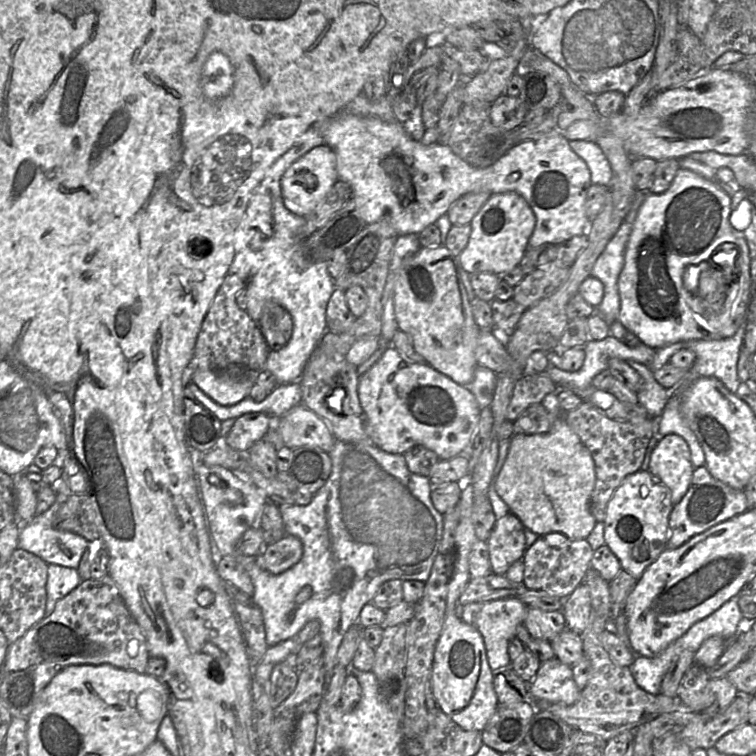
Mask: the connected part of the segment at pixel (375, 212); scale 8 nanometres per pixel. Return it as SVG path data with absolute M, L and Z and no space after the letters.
M338 112L315 122L311 127L319 131L324 144L336 154L339 180L350 185L352 199L366 224L386 220L398 235L418 235L447 214L451 205L465 194L515 192L527 201L536 217L529 248L545 243L560 245L577 235L588 236L592 221L586 215L585 201L587 190L592 185L591 173L585 161L571 149L569 140L559 130L553 130L537 140L526 140L515 145L493 165L477 168L455 155L446 144L438 142L424 145L412 139L397 120L383 121L375 117Z

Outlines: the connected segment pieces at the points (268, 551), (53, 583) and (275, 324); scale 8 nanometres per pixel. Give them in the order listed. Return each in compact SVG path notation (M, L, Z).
M286 534L281 539L269 544L262 551L261 565L272 574L280 574L301 559L303 555L303 544L301 540Z
M49 564L46 583L47 602L45 616L51 614L58 601L74 590L81 582L82 579L77 569Z
M274 301L264 304L257 324L270 351L282 349L291 338L292 318L282 306Z

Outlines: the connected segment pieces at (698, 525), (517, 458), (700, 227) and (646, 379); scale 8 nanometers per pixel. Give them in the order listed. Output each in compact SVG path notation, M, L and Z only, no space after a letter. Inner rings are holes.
M705 465L695 468L689 489L682 500L673 506L669 517L667 549L675 549L693 536L739 515L749 509L744 490L730 487L714 478Z
M557 392L547 394L541 403L548 410L548 412L550 412L552 415L556 415L556 419L554 420L551 429L546 434L513 435L508 456L496 482L496 491L505 504L509 507L510 513L517 516L526 529L531 530L538 536L544 536L548 533L561 533L572 540L586 540L597 523L596 519L590 511L590 498L596 480L594 460L590 451L582 443L579 436L572 430L572 428L566 422L565 418L562 416L563 410L560 406Z
M679 168L670 187L665 192L660 194L647 192L646 198L643 201L642 205L640 206L638 210L638 214L634 221L632 232L625 251L624 265L618 279L618 290L620 296L620 311L618 314L618 320L623 324L623 326L628 331L634 333L645 345L653 349L659 349L665 345L676 343L679 341L726 339L733 336L738 330L738 328L743 323L746 322L748 307L751 301L751 259L750 259L749 247L743 231L738 230L731 221L731 215L732 215L731 205L732 205L732 195L727 193L716 180L706 179L691 170L687 170L683 168ZM724 244L729 245L737 252L734 258L735 261L733 261L735 270L732 272L731 277L727 276L726 278L728 280L728 285L734 282L734 291L732 291L731 294L729 293L723 305L723 308L719 314L717 314L716 316L704 316L702 314L705 314L706 310L704 309L703 306L700 307L701 300L697 298L696 295L691 294L689 291L686 290L683 284L683 275L686 268L689 265L698 264L701 261L706 261L709 255L712 254L714 255L717 264L721 265L720 260L722 259L718 256L717 252L721 252L721 250L719 249L721 249L724 246Z
M629 361L629 364L642 378L642 384L637 392L639 404L646 409L652 419L658 420L666 407L670 391L659 384L649 366L635 361Z

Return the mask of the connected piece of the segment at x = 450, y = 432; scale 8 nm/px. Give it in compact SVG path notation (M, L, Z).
M391 345L384 351L378 361L367 372L359 377L358 393L360 404L364 412L364 418L366 420L367 437L381 450L392 454L404 454L414 447L425 447L434 451L439 456L440 460L453 458L460 455L466 449L470 441L474 442L474 433L480 420L483 418L483 410L479 407L475 396L466 386L457 384L448 376L437 371L426 362L417 363L411 361Z

